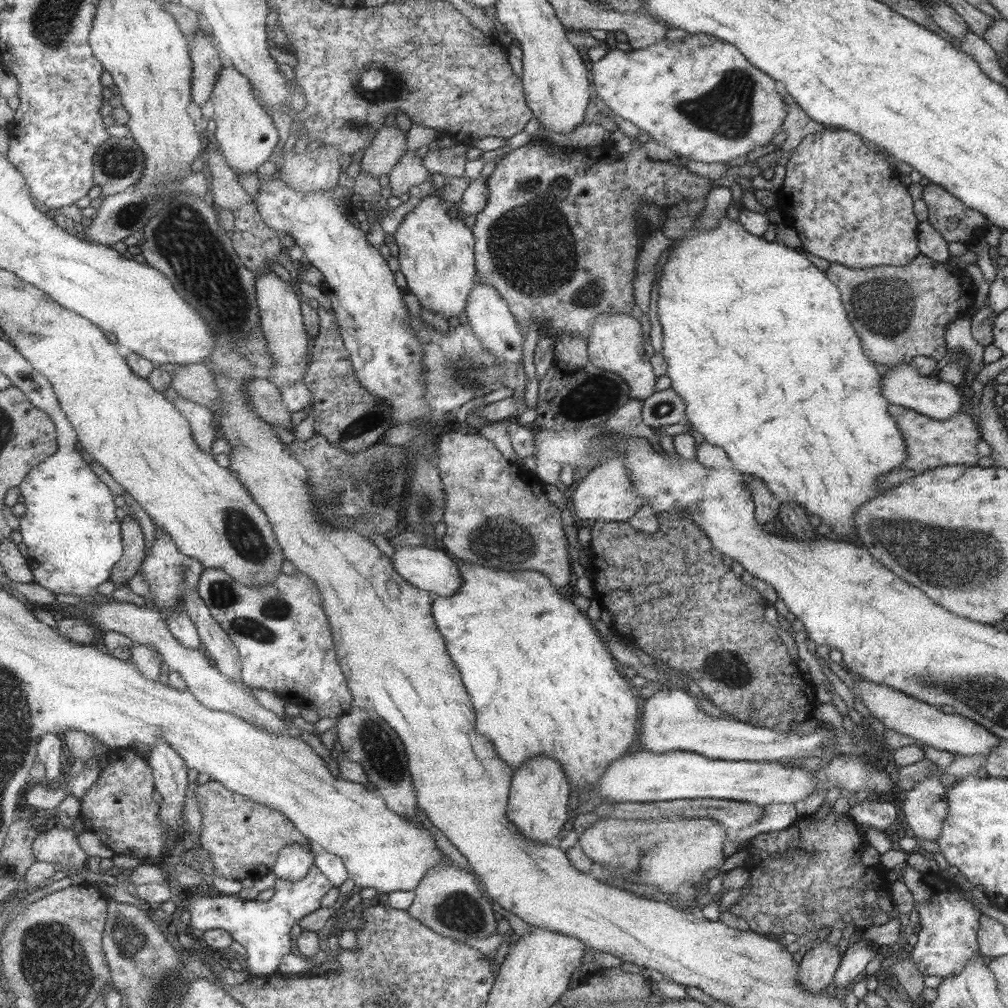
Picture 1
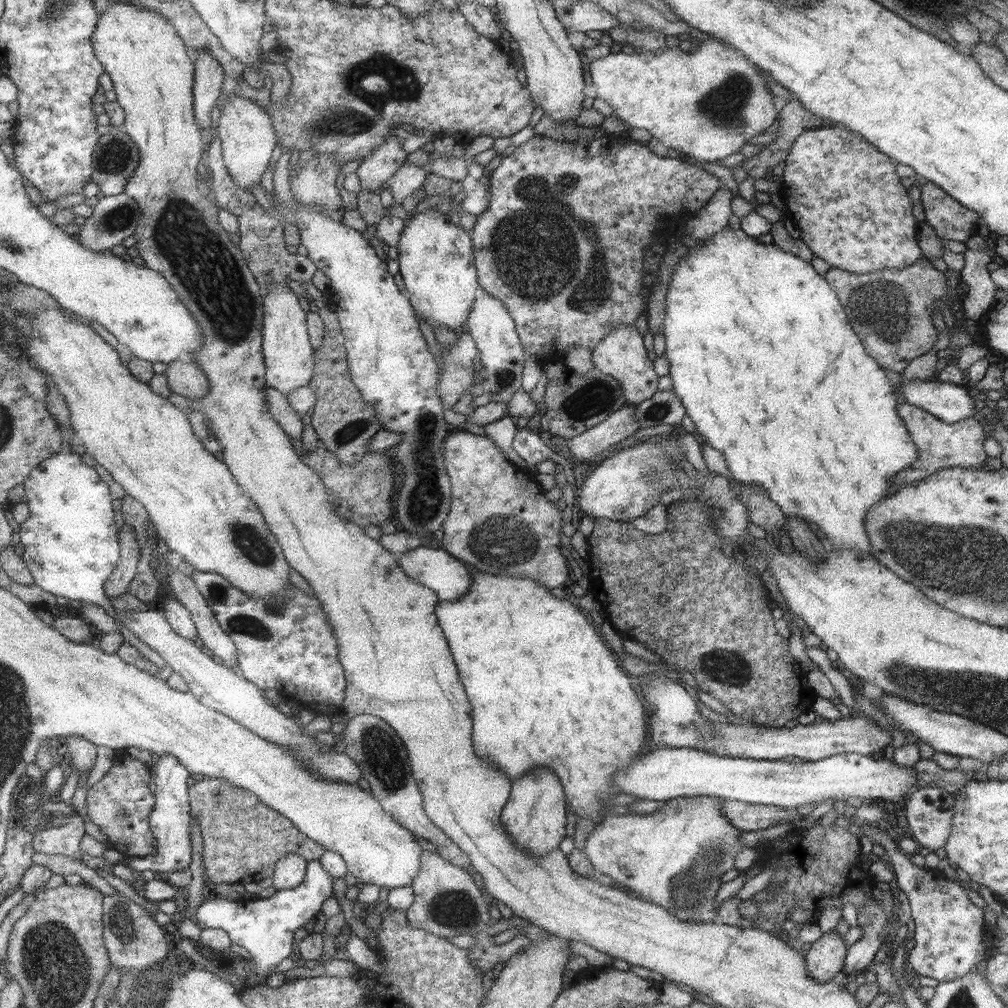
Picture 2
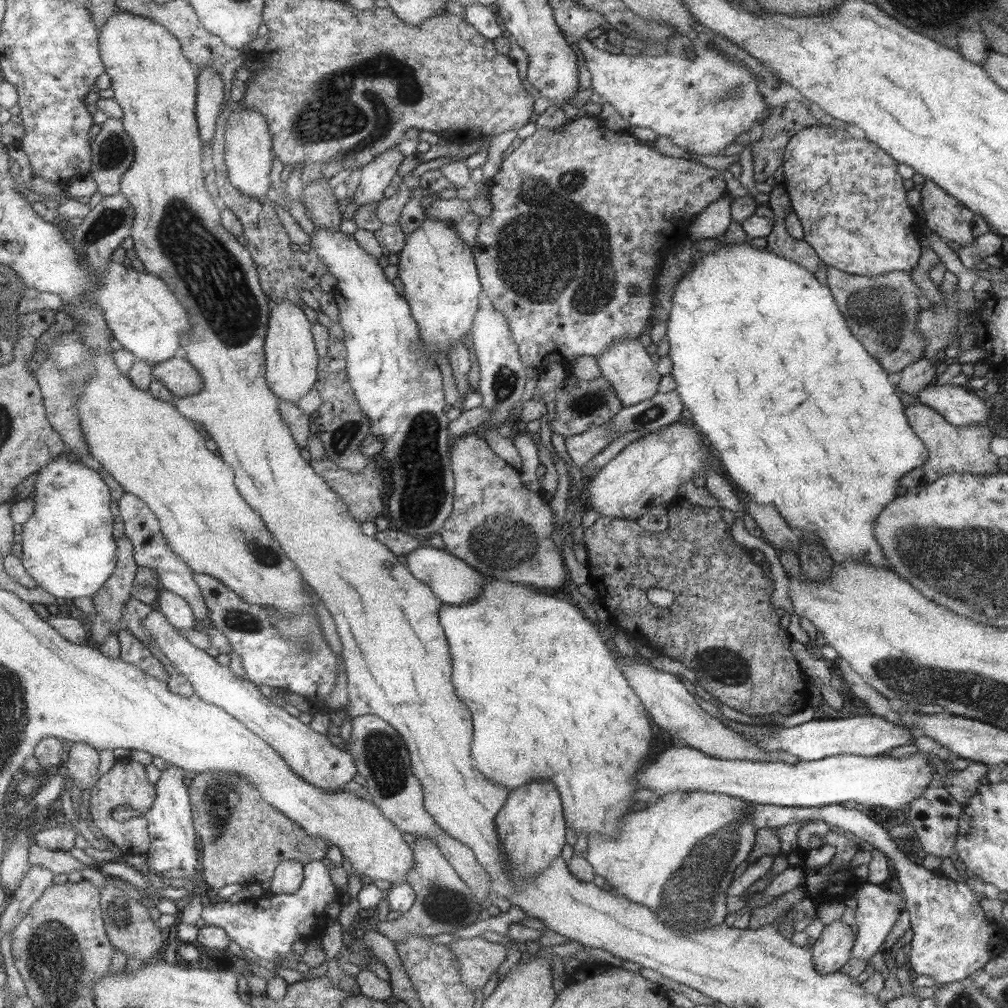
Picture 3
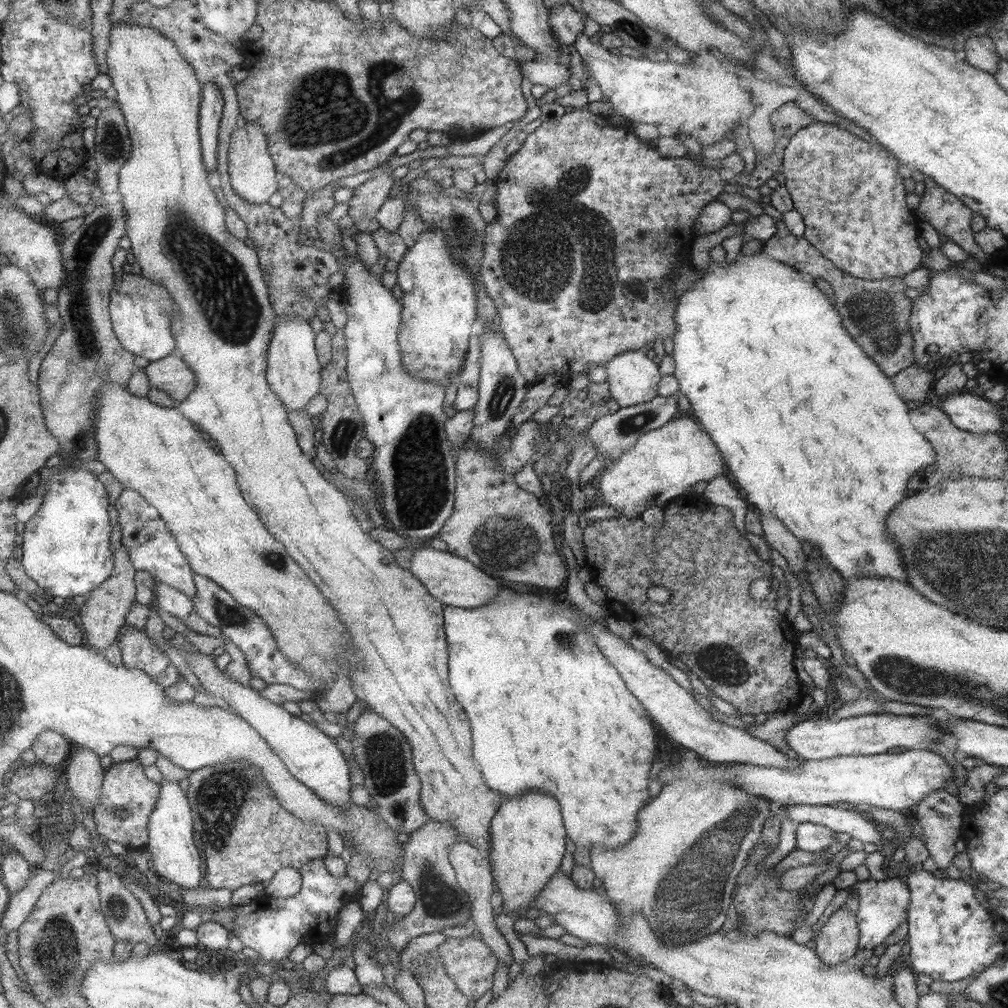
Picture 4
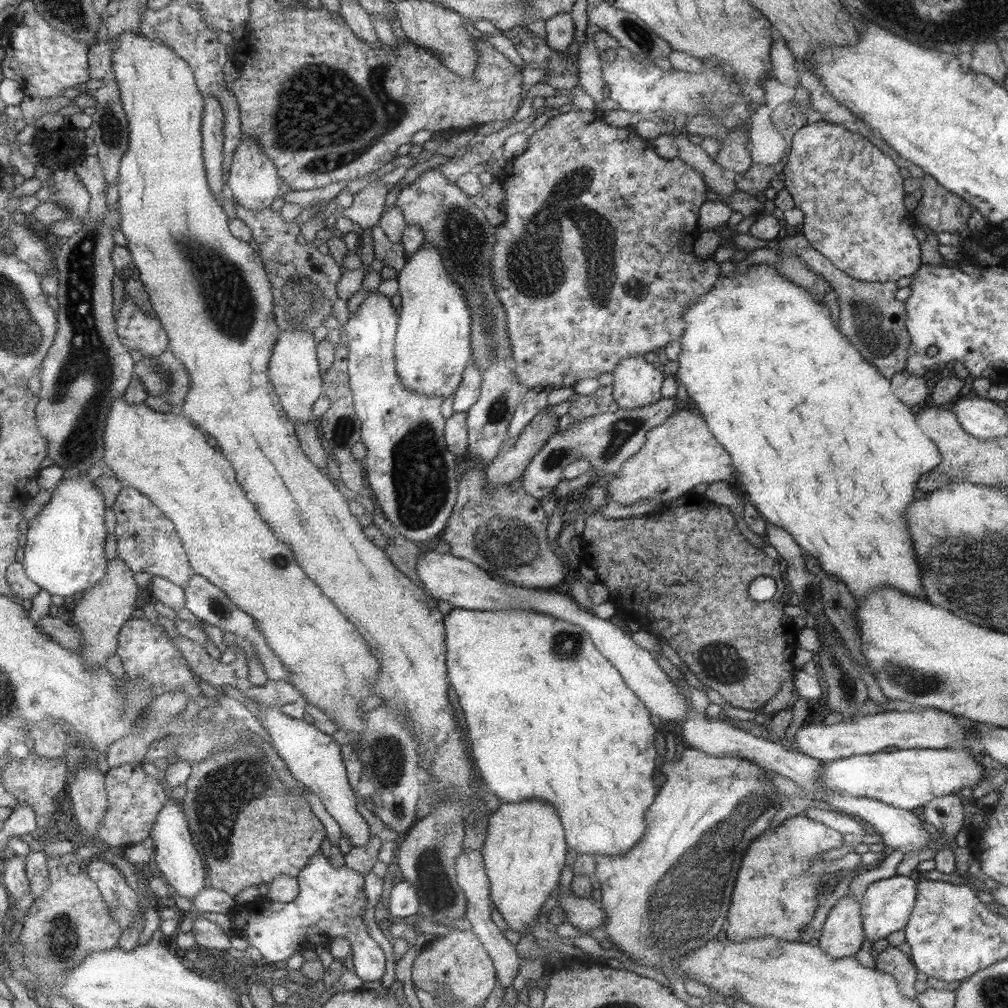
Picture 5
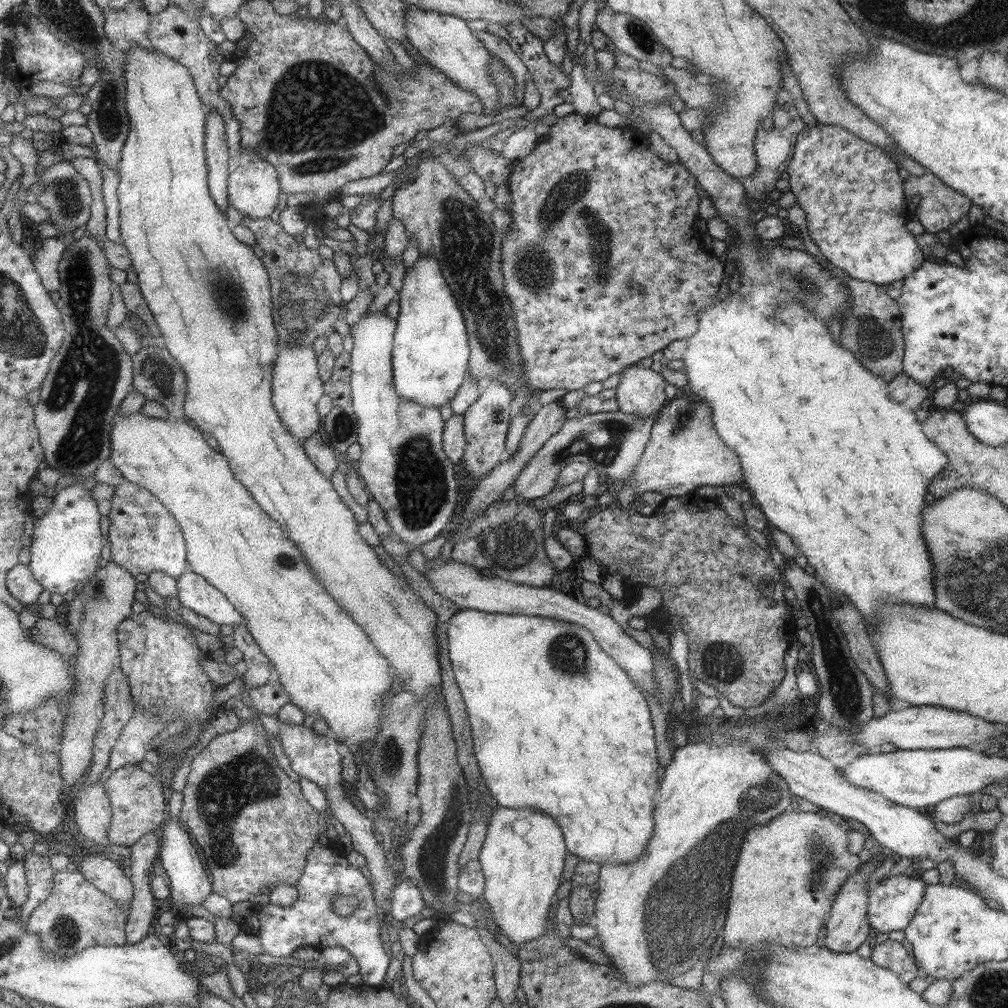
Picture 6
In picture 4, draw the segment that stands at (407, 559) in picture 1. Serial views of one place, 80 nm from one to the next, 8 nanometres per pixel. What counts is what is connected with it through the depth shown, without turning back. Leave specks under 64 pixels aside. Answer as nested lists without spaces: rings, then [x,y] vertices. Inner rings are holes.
[[[417,548],[411,564],[408,568],[409,573],[419,579],[424,587],[427,588],[429,595],[436,598],[447,606],[455,606],[461,609],[481,608],[486,604],[491,604],[496,601],[497,593],[505,588],[498,580],[490,577],[487,574],[473,566],[463,558],[457,558],[456,555],[440,552],[429,548]]]

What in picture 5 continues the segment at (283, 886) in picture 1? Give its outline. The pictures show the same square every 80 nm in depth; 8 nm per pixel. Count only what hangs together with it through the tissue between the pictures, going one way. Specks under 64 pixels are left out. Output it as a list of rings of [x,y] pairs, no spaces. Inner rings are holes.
[[[317,851],[309,858],[308,864],[300,870],[296,876],[298,882],[298,895],[295,900],[289,903],[275,903],[268,902],[263,897],[256,898],[253,902],[245,903],[243,906],[235,908],[227,917],[227,921],[233,922],[233,929],[241,936],[245,936],[247,942],[253,948],[257,948],[259,954],[262,956],[262,962],[279,962],[285,960],[295,954],[299,950],[305,950],[305,944],[311,944],[311,948],[317,944],[328,945],[331,938],[342,936],[347,940],[350,946],[350,954],[348,965],[350,969],[362,980],[362,982],[375,982],[380,980],[385,970],[385,958],[383,958],[383,950],[375,941],[371,940],[371,936],[367,934],[367,928],[363,925],[363,910],[367,908],[367,897],[364,891],[364,877],[362,874],[353,872],[352,869],[345,867],[345,865],[333,868],[329,864],[329,860]]]

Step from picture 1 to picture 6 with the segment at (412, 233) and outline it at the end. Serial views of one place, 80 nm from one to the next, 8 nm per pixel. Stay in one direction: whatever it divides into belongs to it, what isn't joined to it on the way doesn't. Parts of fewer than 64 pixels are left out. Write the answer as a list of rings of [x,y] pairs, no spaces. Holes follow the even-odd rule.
[[[419,256],[411,268],[405,269],[398,301],[395,336],[392,338],[392,381],[401,398],[419,406],[443,406],[456,395],[467,372],[469,347],[461,313],[447,288],[439,265],[430,256]]]

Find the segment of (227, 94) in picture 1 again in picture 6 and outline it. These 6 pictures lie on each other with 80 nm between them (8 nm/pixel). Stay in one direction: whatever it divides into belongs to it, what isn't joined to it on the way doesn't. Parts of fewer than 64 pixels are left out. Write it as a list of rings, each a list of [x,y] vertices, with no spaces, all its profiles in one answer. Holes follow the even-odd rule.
[[[243,150],[239,167],[230,175],[230,204],[244,216],[268,218],[279,200],[275,170],[254,152]]]

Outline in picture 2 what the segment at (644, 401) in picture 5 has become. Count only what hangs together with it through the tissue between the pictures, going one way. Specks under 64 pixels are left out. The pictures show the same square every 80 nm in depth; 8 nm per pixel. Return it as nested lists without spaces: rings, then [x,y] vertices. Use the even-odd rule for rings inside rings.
[[[618,324],[591,352],[594,368],[616,379],[626,404],[639,404],[657,390],[657,376],[653,372],[653,362],[647,358],[647,352],[643,348],[643,338],[637,333],[635,326]]]

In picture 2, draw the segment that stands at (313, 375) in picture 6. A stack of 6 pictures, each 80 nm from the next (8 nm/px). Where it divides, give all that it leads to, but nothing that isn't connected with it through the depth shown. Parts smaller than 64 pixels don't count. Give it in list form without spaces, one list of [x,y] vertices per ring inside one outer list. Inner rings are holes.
[[[268,286],[265,288],[266,295],[264,298],[264,328],[262,328],[263,341],[262,350],[264,355],[264,365],[267,367],[264,373],[264,381],[271,388],[277,390],[281,394],[287,395],[297,388],[307,386],[312,378],[314,370],[314,351],[309,346],[307,340],[308,328],[305,328],[305,314],[297,304],[297,296],[290,289],[284,286]]]

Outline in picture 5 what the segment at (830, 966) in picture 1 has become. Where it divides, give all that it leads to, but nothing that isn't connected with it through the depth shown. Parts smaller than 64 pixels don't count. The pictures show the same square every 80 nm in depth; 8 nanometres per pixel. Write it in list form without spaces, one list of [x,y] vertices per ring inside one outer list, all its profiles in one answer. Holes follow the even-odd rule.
[[[845,893],[829,909],[817,945],[826,955],[838,959],[859,950],[864,929],[860,907],[858,900]]]

